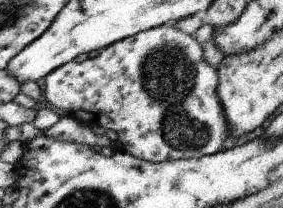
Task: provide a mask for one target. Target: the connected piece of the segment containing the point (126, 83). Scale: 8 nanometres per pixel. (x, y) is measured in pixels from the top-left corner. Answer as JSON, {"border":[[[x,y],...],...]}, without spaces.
{"border":[[[173,23],[157,25],[115,41],[95,57],[80,63],[68,61],[44,78],[41,85],[43,104],[57,107],[89,127],[96,124],[112,129],[117,134],[116,147],[137,159],[157,163],[198,158],[224,148],[227,121],[217,99],[217,72],[203,59],[203,51],[195,37],[177,29]]]}

